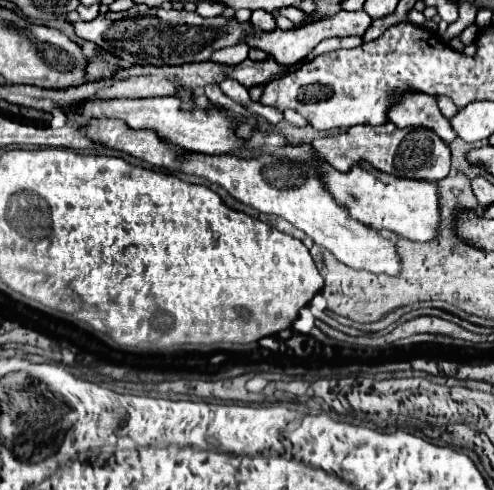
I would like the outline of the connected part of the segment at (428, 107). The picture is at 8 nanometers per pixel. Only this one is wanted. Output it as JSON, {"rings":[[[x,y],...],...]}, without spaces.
{"rings":[[[400,93],[388,113],[390,121],[402,129],[406,127],[426,127],[436,131],[446,143],[452,143],[456,139],[456,133],[452,131],[448,119],[440,113],[436,99],[428,93]]]}

